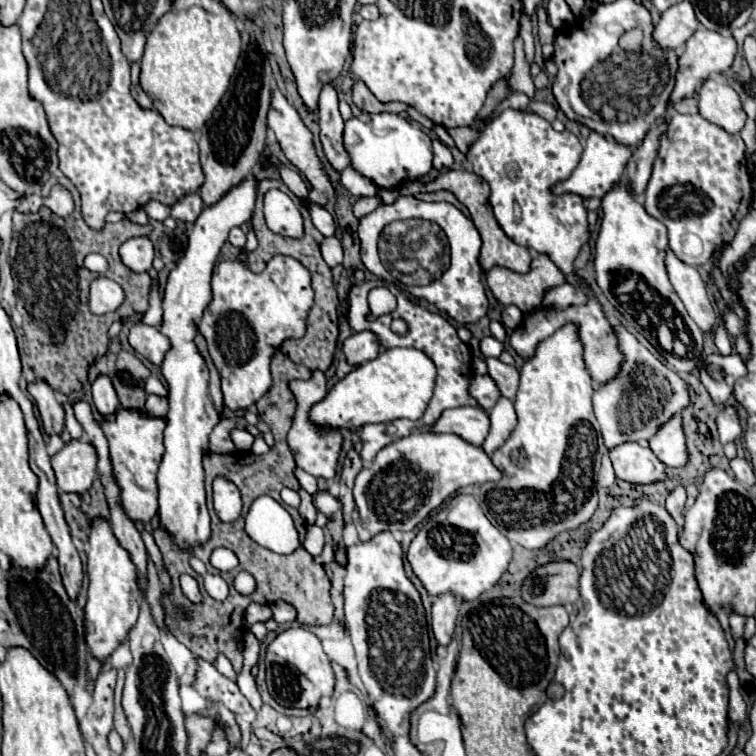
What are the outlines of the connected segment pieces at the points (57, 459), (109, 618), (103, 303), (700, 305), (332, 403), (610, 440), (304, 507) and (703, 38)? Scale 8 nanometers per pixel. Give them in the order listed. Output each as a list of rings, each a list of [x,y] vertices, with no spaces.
[[[84,440],[66,442],[64,448],[50,460],[56,474],[56,484],[62,492],[82,494],[98,476],[96,448]]]
[[[94,520],[90,530],[90,550],[88,550],[88,602],[84,606],[84,622],[92,626],[86,632],[86,648],[88,658],[96,658],[104,664],[114,650],[126,640],[130,628],[138,620],[138,582],[136,582],[136,568],[124,548],[120,548],[118,540],[114,538],[110,524],[104,520]]]
[[[100,276],[90,284],[90,310],[94,314],[112,312],[122,304],[122,300],[124,292],[114,280]]]
[[[670,248],[666,250],[666,270],[668,270],[670,282],[676,290],[676,294],[684,302],[692,320],[704,332],[712,330],[716,324],[716,314],[712,310],[706,286],[698,274],[698,270],[690,264],[684,264]]]
[[[390,348],[336,382],[326,398],[310,408],[310,420],[324,432],[354,432],[364,424],[392,422],[396,418],[418,420],[432,398],[434,380],[436,366],[424,352],[416,348]]]
[[[616,324],[614,332],[624,360],[612,380],[594,388],[594,414],[608,448],[628,440],[650,440],[672,416],[690,406],[688,384],[674,370],[650,354],[622,324]]]
[[[298,490],[298,494],[300,494],[300,498],[302,498],[302,504],[300,504],[298,512],[300,512],[302,518],[306,520],[306,524],[314,524],[318,510],[316,510],[316,506],[312,504],[312,496],[310,496],[306,490]]]
[[[700,28],[696,30],[690,40],[686,42],[686,48],[678,60],[678,72],[676,72],[676,86],[672,90],[672,102],[680,102],[688,96],[694,96],[696,90],[702,86],[702,82],[710,76],[710,74],[722,74],[732,66],[736,54],[736,42],[732,36],[720,36],[718,32]]]

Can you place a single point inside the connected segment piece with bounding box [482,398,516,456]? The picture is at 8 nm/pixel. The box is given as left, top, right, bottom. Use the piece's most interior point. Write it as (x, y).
(502, 417)

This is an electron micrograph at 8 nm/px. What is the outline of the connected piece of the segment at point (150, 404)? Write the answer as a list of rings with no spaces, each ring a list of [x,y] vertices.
[[[148,396],[146,400],[146,406],[142,408],[146,414],[150,416],[158,416],[158,418],[164,418],[166,412],[168,412],[168,400],[162,398],[162,396]]]

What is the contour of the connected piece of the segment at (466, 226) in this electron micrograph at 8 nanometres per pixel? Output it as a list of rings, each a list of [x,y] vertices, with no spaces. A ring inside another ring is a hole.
[[[400,196],[390,206],[384,206],[384,204],[378,206],[374,212],[370,212],[368,216],[364,216],[360,220],[360,226],[358,226],[358,236],[360,236],[360,244],[362,244],[360,254],[362,254],[364,266],[372,274],[376,274],[378,278],[382,278],[386,282],[394,282],[394,278],[390,276],[390,272],[380,264],[380,260],[376,256],[376,240],[378,240],[384,224],[390,224],[392,220],[411,218],[432,220],[432,222],[440,224],[440,228],[444,228],[444,232],[448,236],[448,242],[452,246],[452,254],[450,254],[452,256],[452,262],[450,262],[448,272],[444,272],[444,276],[440,280],[434,280],[428,286],[408,286],[406,290],[412,296],[416,296],[416,298],[428,300],[440,312],[446,312],[450,318],[454,318],[460,324],[472,324],[472,322],[478,322],[480,318],[484,318],[486,316],[486,310],[488,310],[488,300],[486,300],[486,292],[484,292],[484,286],[482,286],[482,268],[478,264],[478,254],[480,254],[482,240],[480,240],[478,230],[472,224],[472,220],[468,216],[464,216],[452,204],[446,204],[446,202],[422,202],[422,200],[412,198],[412,196]]]

